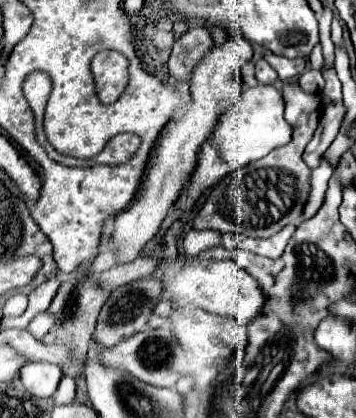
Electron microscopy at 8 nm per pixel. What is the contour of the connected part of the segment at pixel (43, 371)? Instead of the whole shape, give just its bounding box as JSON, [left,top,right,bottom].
[20,362,62,398]

